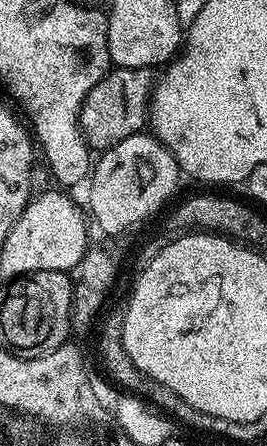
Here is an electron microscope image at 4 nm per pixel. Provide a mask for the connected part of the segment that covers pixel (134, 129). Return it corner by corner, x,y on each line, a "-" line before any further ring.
119,66
105,74
88,92
78,117
78,125
91,151
101,152
120,144
128,136
139,133
147,125
150,113
150,95
154,93
155,71
151,68
124,68

